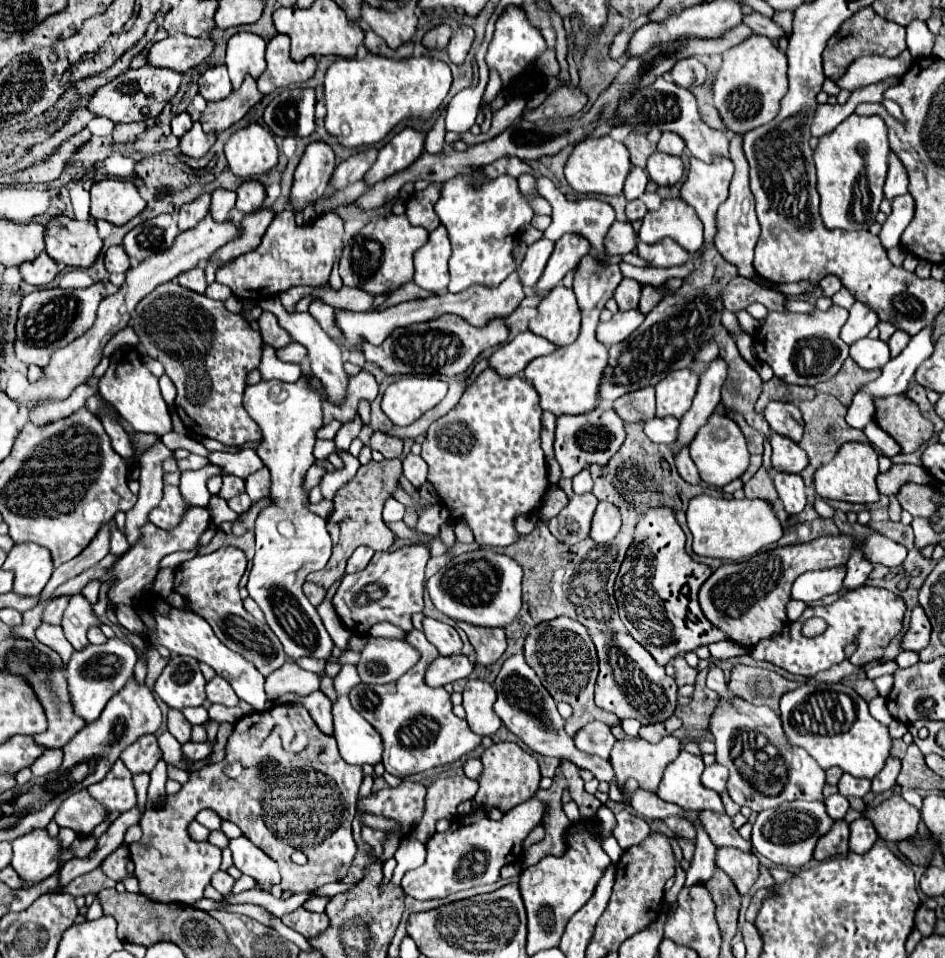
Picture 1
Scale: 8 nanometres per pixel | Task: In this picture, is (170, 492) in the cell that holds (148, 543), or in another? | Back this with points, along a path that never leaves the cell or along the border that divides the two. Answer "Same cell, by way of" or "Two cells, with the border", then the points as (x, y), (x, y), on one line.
Two cells, with the border (149, 523), (157, 525), (158, 527), (165, 529), (166, 531), (175, 529), (182, 522), (185, 512), (191, 506)

